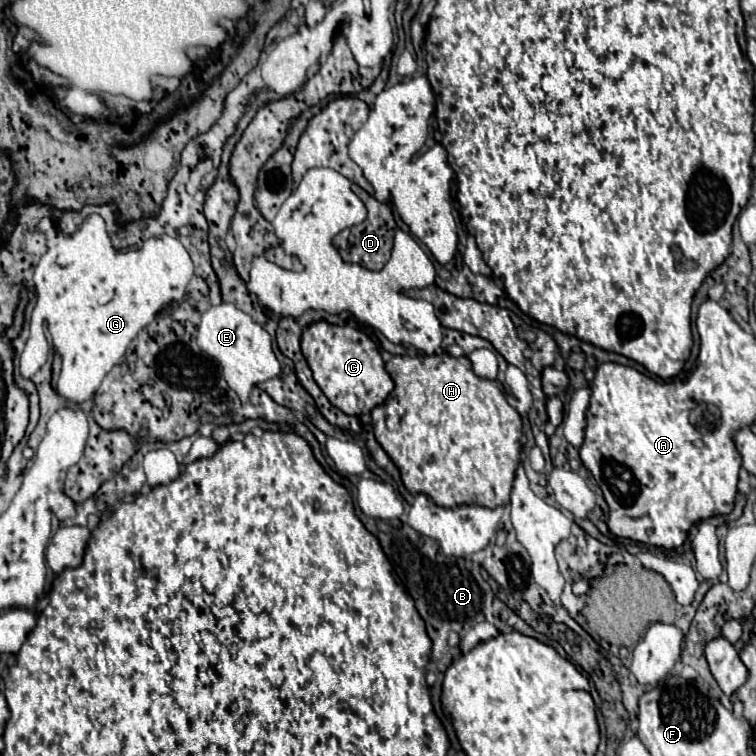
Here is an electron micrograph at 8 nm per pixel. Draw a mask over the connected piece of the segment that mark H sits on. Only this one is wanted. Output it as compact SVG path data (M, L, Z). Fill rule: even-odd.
M393 355L387 373L395 381L391 395L371 411L377 441L401 471L401 479L411 495L425 493L439 507L479 503L481 507L501 507L509 503L515 471L521 457L521 415L507 403L497 381L477 377L467 357Z

